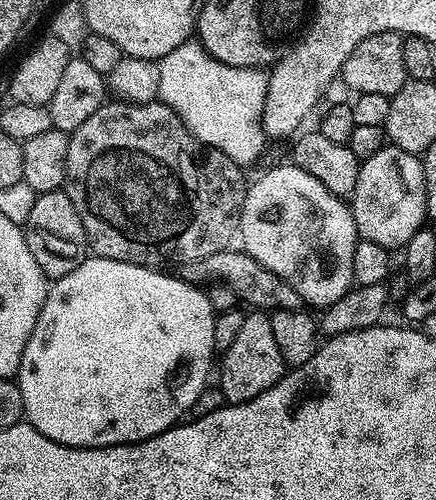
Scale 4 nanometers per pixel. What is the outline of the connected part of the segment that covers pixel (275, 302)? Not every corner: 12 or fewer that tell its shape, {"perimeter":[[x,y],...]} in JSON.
{"perimeter":[[244,250],[185,262],[177,276],[230,287],[258,311],[294,310],[300,296]]}

